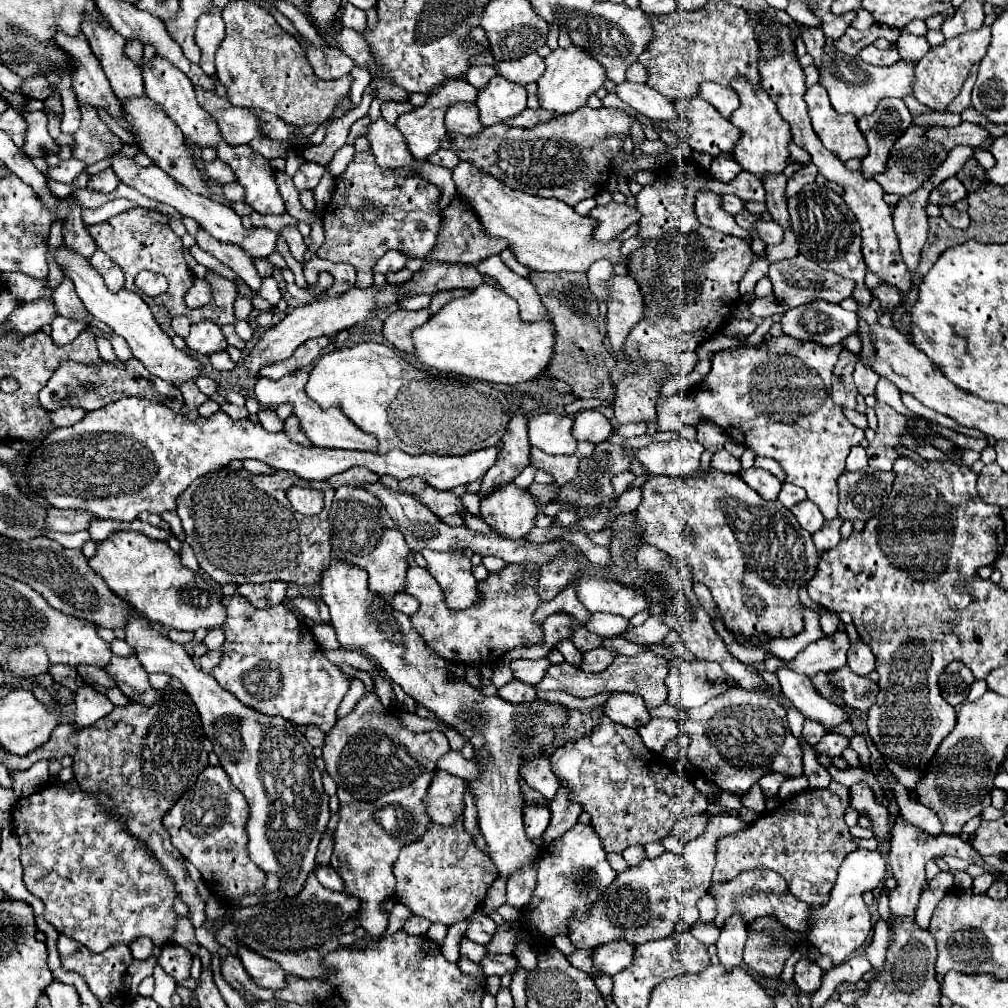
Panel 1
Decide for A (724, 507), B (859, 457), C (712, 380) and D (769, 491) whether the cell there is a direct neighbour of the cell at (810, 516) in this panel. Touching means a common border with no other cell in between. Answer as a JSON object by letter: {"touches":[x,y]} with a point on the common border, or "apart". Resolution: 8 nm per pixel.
{"A":{"touches":[799,523]},"B":"apart","C":{"touches":[817,507]},"D":"apart"}

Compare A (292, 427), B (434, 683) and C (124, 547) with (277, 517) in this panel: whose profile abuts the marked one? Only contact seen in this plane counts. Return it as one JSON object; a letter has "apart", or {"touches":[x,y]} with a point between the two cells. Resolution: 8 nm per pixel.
{"A":"apart","B":{"touches":[324,570]},"C":{"touches":[211,578]}}

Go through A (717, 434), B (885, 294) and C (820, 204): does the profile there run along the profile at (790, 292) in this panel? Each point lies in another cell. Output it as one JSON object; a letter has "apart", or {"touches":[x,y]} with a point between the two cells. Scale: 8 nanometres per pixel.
{"A":"apart","B":"apart","C":{"touches":[830,270]}}

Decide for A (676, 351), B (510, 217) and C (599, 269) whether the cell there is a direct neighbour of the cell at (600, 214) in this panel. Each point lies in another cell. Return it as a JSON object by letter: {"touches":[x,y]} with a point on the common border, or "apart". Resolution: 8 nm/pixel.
{"A":{"touches":[640,214]},"B":{"touches":[594,230]},"C":"apart"}

